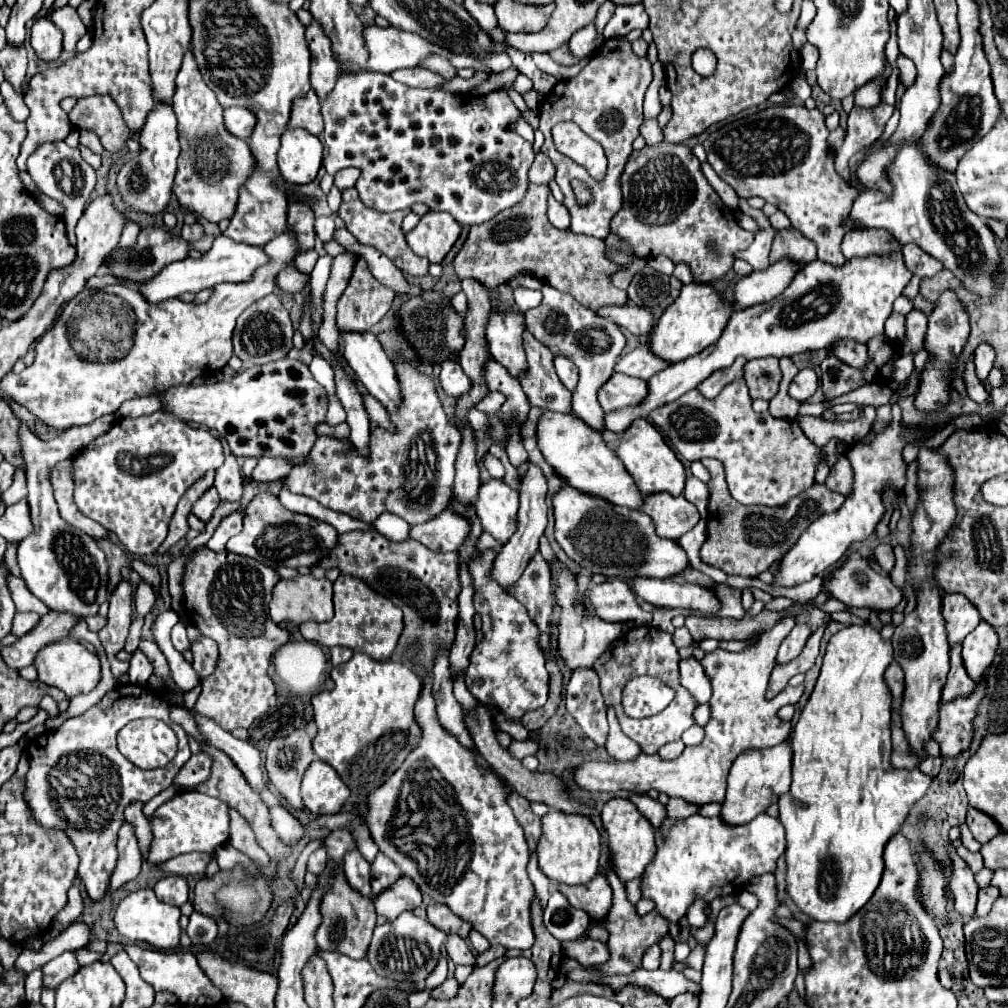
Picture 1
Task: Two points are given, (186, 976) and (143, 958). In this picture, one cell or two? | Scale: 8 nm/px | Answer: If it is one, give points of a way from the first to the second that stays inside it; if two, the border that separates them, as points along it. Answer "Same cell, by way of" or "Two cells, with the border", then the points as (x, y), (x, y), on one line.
Same cell, by way of (166, 971)

